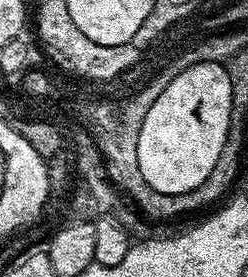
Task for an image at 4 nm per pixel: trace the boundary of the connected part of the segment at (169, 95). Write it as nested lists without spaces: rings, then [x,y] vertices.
[[[206,59],[200,64],[179,69],[173,75],[169,86],[158,95],[154,106],[150,106],[142,122],[142,130],[134,142],[142,178],[146,178],[146,182],[154,190],[177,196],[186,194],[206,182],[206,176],[210,174],[210,170],[214,170],[214,164],[218,162],[223,143],[227,140],[232,95],[231,74],[228,73],[224,64],[214,64]]]

